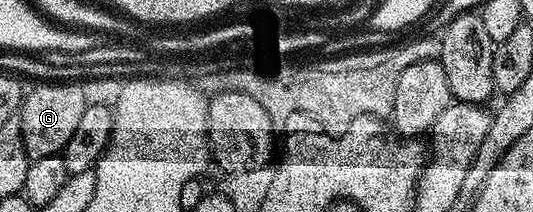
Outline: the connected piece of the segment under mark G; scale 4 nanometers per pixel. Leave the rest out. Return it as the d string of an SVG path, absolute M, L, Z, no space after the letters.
M48 80L43 84L36 84L29 94L27 91L23 95L18 117L29 159L54 156L63 151L82 117L82 112L86 112L90 104L90 98L84 95L83 88L85 87L79 81Z

